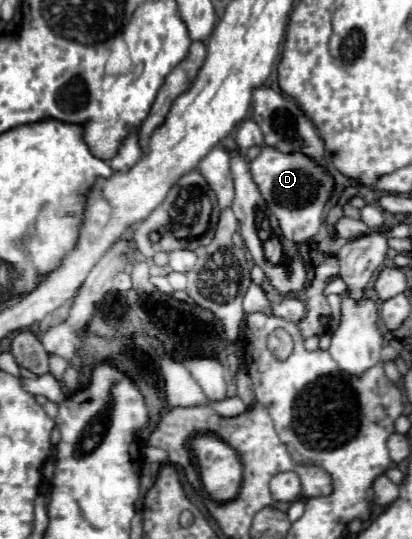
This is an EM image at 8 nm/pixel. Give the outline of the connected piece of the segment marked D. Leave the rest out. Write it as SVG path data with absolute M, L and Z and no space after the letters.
M264 146L260 156L250 162L250 174L268 208L278 218L286 240L306 242L318 232L320 218L324 216L324 206L332 190L332 178L324 168L316 168L316 164L312 164L312 160L304 160L304 156L284 156L282 152Z

